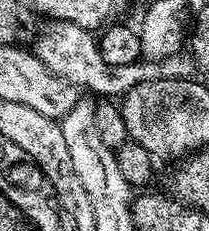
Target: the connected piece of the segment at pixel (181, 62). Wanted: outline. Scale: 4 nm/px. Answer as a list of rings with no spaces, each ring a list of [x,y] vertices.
[[[54,20],[49,28],[36,40],[34,51],[38,59],[58,78],[70,82],[78,90],[87,90],[100,98],[120,98],[134,86],[142,82],[155,80],[179,80],[187,77],[190,60],[187,55],[171,56],[166,60],[139,59],[130,66],[110,66],[102,58],[97,37],[82,26],[74,26],[74,22]]]

